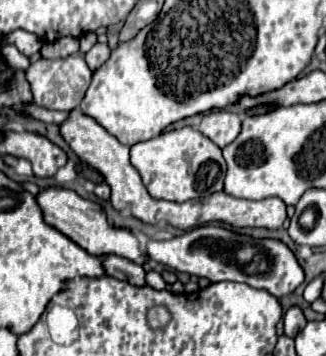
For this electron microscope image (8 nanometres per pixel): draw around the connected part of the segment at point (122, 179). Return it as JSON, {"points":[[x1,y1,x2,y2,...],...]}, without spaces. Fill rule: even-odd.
{"points":[[79,109,69,111,69,117,59,125,59,133,83,163,87,163,89,167,93,167,95,171,99,171,103,175,105,183,111,187,111,205,117,211,129,211,133,217,141,219,143,223,155,225,159,221,165,221,171,227,185,229,185,231,193,229,197,225,203,225,203,223,213,223,213,221,221,221,221,223,227,223,237,229,241,229,241,227,279,229,283,225,283,221,287,219,285,203,277,197,269,197,269,199,261,199,261,201,247,201,247,199,237,199,237,197,231,197,231,195,219,191,219,193,213,193,211,197,201,197,197,201,185,201,185,203,153,199,149,195,149,191,145,189,145,185,141,183,137,169,129,161,129,147,119,143,117,137,107,133,107,129,103,129,93,117,87,117]]}

